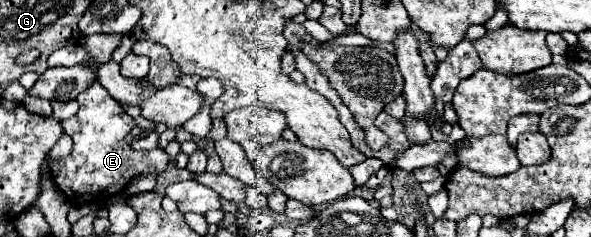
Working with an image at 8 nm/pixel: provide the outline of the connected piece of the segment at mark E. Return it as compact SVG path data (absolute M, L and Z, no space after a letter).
M101 83L89 85L83 93L77 95L79 111L71 119L63 121L65 133L73 139L73 153L55 165L51 165L53 181L73 203L87 201L87 191L109 191L119 193L127 181L137 175L157 171L163 173L169 161L169 155L163 149L153 151L135 151L127 145L125 137L135 127L135 121L123 111L123 107L107 93Z

